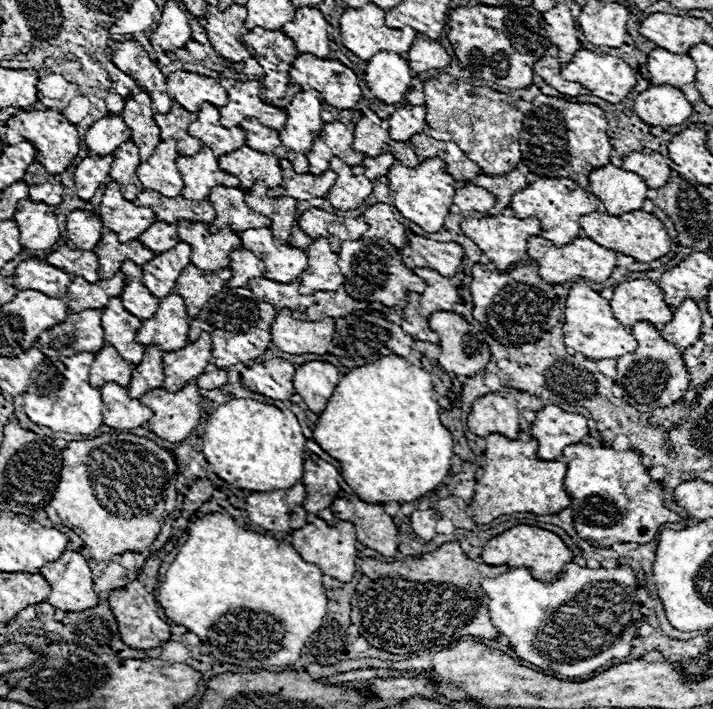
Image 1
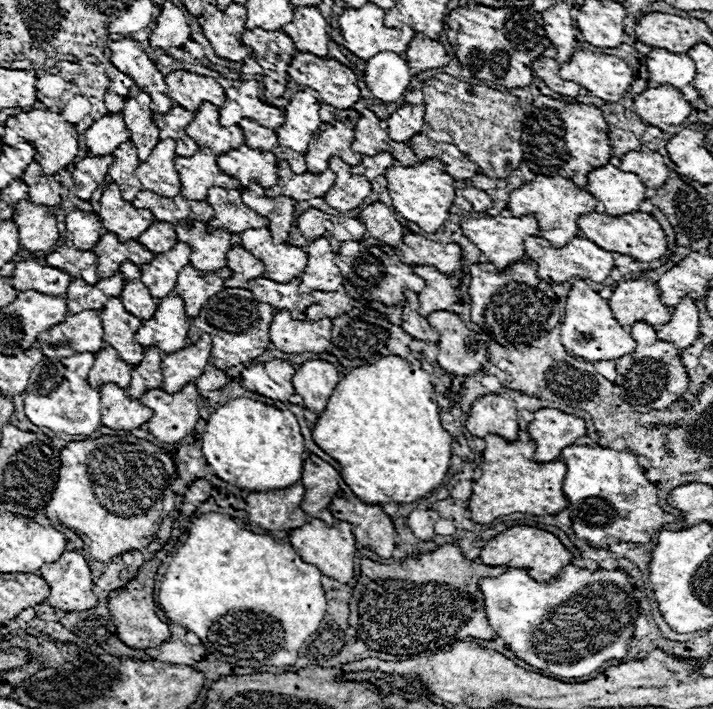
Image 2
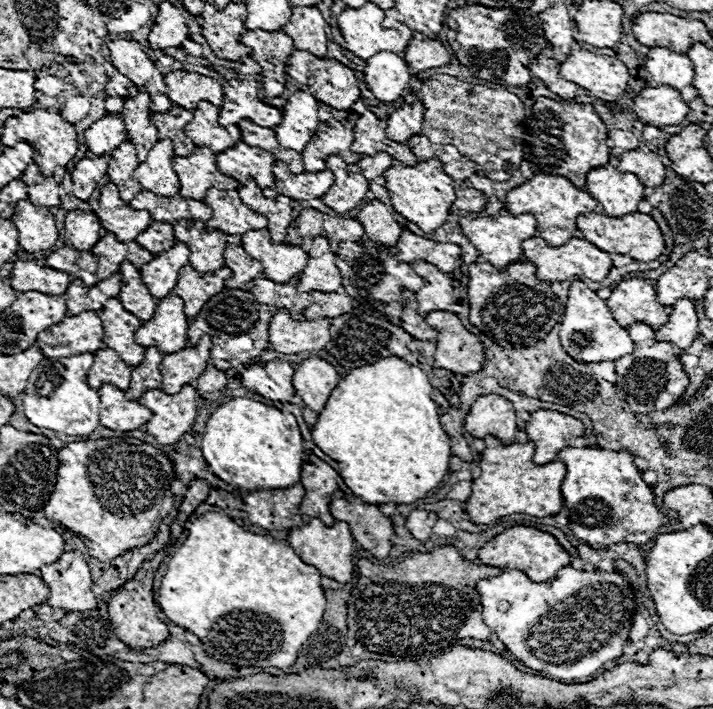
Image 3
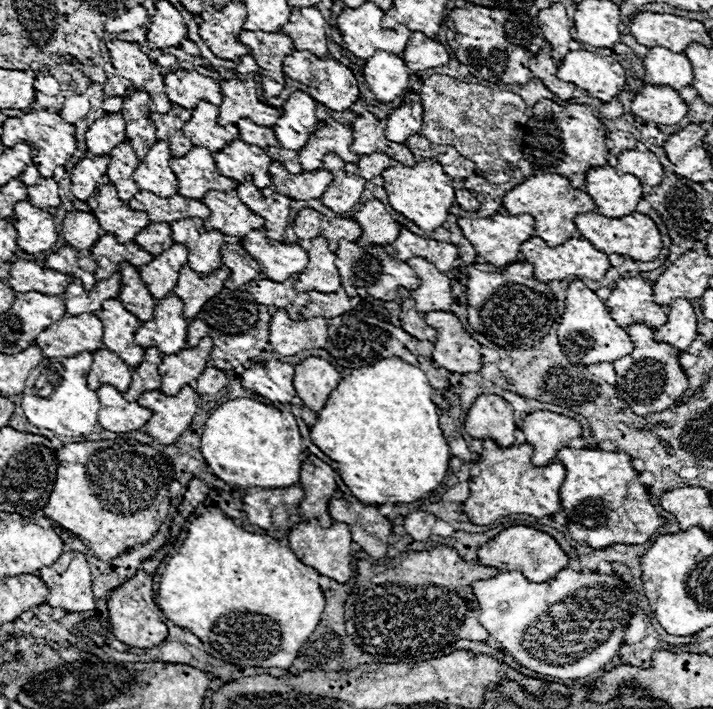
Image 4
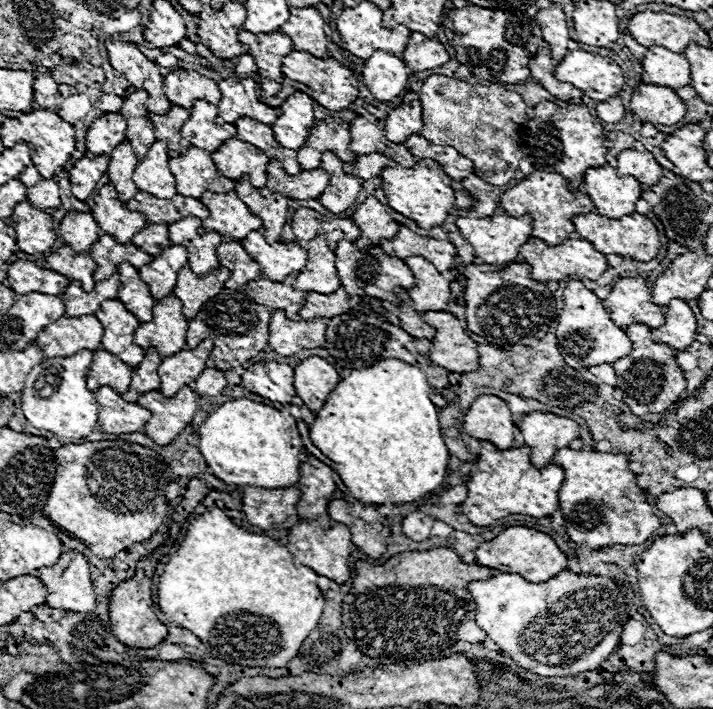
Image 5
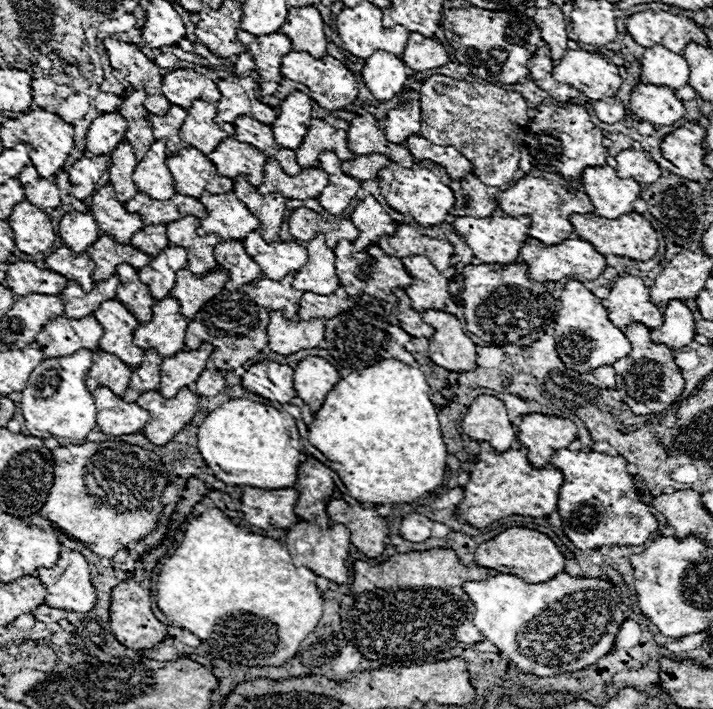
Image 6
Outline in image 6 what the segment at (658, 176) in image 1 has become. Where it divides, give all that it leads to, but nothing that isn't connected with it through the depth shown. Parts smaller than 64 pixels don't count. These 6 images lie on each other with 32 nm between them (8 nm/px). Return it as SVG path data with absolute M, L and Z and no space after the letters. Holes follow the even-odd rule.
M622 150L618 156L616 156L616 170L618 170L618 176L632 176L636 182L640 184L654 184L660 176L662 176L662 170L660 166L654 162L652 154L646 152L646 150Z

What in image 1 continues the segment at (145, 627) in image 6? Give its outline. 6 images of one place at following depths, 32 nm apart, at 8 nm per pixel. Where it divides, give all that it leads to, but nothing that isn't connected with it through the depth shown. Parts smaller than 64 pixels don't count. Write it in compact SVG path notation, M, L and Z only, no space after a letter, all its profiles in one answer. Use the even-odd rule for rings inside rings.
M140 580L124 586L124 588L118 588L118 590L112 590L110 592L110 608L118 620L118 626L120 626L120 638L124 640L124 644L128 644L130 648L136 648L136 650L150 650L150 648L158 648L162 646L168 638L170 638L170 626L158 618L154 606L156 606L156 600L152 596L154 588L150 590L148 584L142 586ZM146 588L148 594L142 596L138 590Z

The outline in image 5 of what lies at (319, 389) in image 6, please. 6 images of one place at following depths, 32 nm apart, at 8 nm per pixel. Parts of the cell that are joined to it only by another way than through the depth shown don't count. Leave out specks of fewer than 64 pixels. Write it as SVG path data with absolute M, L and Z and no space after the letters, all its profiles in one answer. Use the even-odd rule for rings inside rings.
M310 356L294 368L296 396L302 398L312 412L318 412L324 406L328 394L340 380L342 378L336 368L318 356Z

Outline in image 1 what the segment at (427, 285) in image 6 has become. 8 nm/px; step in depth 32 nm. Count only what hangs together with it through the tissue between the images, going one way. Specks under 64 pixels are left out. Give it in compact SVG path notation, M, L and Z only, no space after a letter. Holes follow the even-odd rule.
M418 268L414 270L422 280L428 282L428 288L420 294L420 316L428 318L432 312L452 312L454 304L460 302L456 286L432 268Z

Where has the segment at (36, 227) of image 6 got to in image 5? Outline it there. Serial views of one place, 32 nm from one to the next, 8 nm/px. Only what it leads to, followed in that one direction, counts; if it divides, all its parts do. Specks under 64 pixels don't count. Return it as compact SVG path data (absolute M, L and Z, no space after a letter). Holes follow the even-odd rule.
M26 200L14 206L12 226L16 228L16 244L26 254L46 252L56 242L52 216L30 206Z

